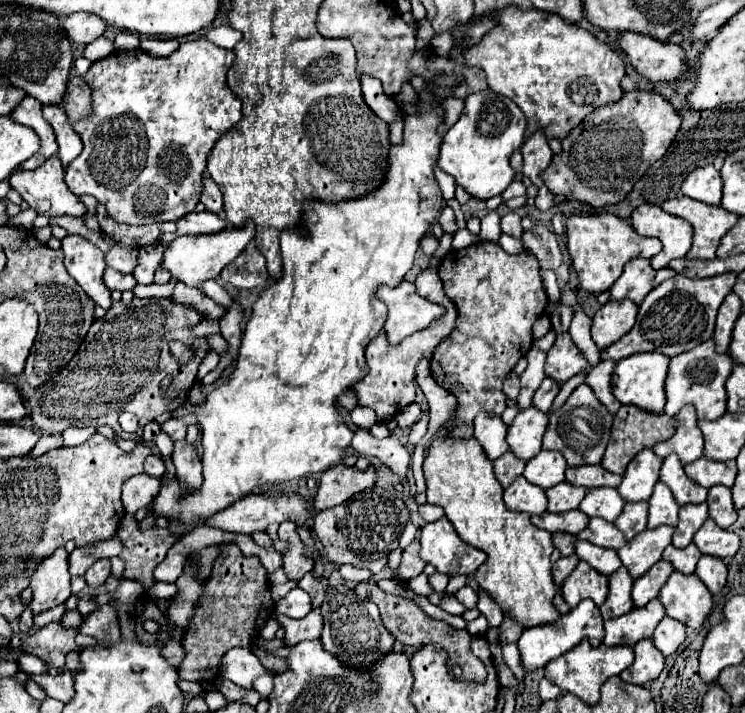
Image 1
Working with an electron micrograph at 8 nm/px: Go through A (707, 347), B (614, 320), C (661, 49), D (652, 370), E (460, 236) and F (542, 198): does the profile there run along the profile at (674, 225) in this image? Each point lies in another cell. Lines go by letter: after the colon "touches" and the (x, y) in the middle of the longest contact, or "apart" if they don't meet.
A: apart
B: apart
C: apart
D: apart
E: apart
F: apart

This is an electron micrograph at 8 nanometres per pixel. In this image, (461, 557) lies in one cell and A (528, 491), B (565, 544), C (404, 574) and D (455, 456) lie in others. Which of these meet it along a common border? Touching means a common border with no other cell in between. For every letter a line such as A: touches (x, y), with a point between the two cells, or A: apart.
A: apart
B: apart
C: touches (418, 550)
D: touches (467, 543)

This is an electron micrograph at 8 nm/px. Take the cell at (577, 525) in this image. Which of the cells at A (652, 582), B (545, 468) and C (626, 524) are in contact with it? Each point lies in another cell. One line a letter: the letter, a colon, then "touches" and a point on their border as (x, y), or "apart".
A: apart
B: apart
C: apart

